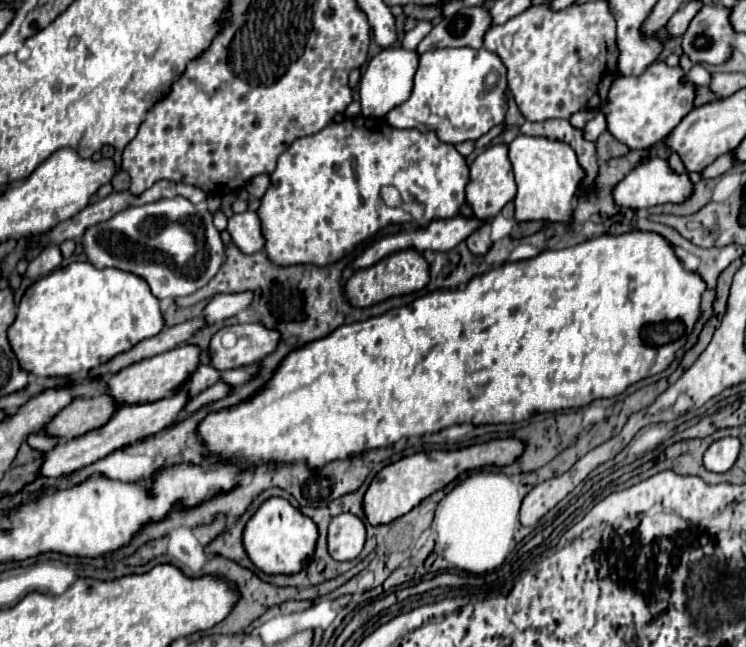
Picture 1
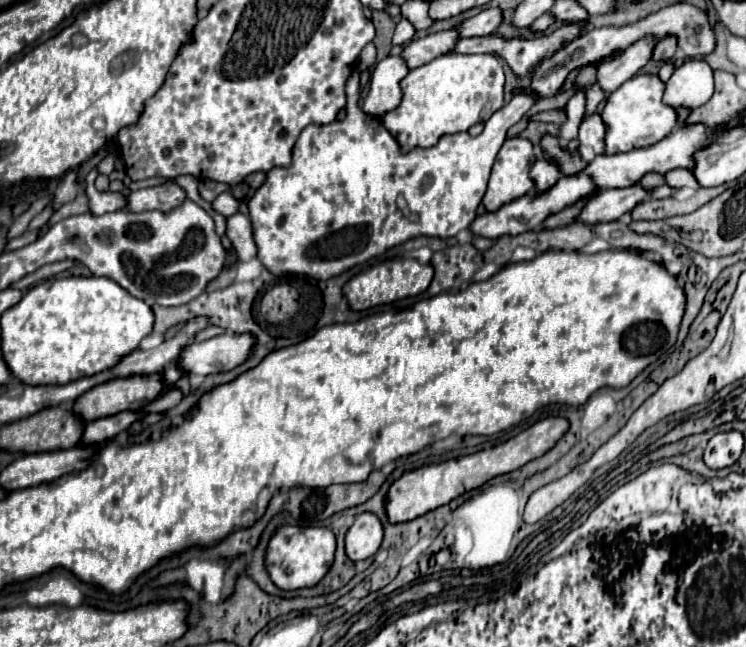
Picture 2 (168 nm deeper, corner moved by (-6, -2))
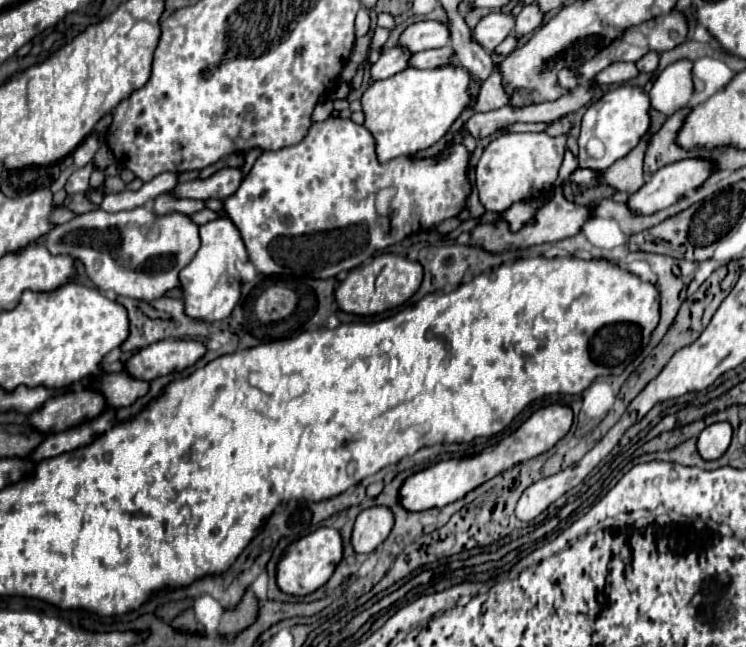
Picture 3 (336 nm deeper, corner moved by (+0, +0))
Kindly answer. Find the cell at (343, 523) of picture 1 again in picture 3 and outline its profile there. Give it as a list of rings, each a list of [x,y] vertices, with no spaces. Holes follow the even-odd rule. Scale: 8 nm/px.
[[[373,506],[363,510],[353,526],[351,546],[357,554],[373,552],[389,536],[393,528],[393,514],[385,506]]]

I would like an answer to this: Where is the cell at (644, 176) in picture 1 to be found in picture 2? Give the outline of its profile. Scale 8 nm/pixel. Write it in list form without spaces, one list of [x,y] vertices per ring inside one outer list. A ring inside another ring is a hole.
[[[641,184],[603,190],[583,204],[575,220],[589,226],[599,222],[613,222],[621,218],[625,212],[631,212],[631,208],[635,208],[635,204],[643,202],[645,198],[647,198],[647,192],[641,188]]]

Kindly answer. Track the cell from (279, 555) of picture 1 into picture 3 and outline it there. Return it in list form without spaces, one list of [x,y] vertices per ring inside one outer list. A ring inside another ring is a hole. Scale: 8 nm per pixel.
[[[319,528],[287,546],[283,552],[283,558],[277,564],[277,586],[285,594],[293,596],[307,596],[315,592],[319,586],[323,586],[329,576],[333,574],[335,566],[339,564],[343,556],[341,548],[341,536],[335,528]]]

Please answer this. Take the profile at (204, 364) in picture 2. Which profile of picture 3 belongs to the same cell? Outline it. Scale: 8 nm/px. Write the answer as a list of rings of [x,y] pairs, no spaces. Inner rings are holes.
[[[165,340],[143,348],[127,360],[127,372],[141,380],[155,380],[191,368],[203,358],[207,346],[199,340]]]

